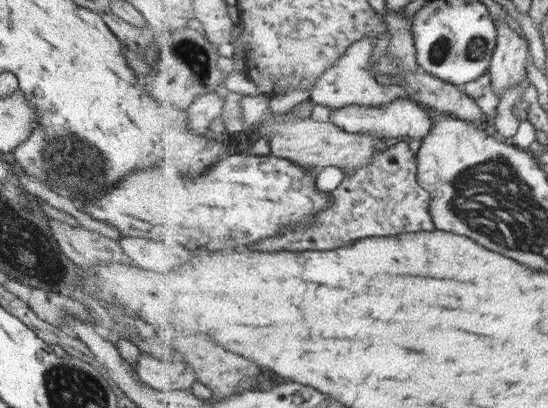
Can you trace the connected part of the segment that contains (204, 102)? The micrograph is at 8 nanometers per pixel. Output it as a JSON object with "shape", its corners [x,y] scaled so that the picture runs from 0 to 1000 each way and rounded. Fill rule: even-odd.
{"shape":[[[396,223],[376,228],[358,238],[343,270],[345,311],[352,326],[363,331],[383,331],[381,311],[389,292],[400,292],[407,277],[407,233],[398,233]]]}

